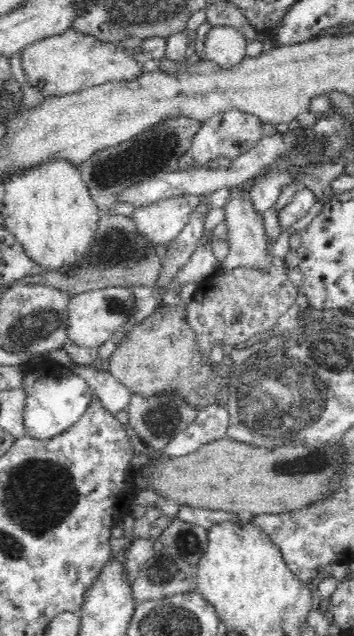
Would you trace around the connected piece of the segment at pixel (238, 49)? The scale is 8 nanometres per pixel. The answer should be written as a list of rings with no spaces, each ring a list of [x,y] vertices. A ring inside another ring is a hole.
[[[213,26],[204,42],[203,56],[223,67],[236,67],[245,57],[248,41],[229,26]]]

